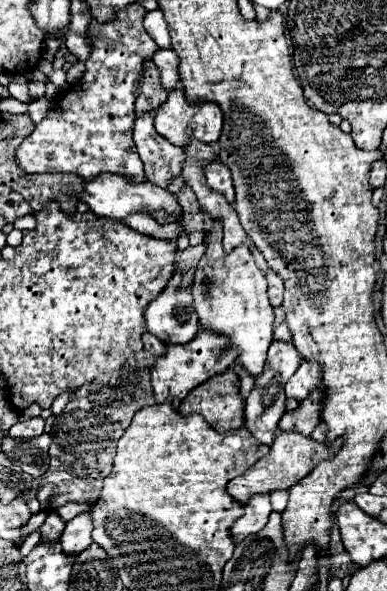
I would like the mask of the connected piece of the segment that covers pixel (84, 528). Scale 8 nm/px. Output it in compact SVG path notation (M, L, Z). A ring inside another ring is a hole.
M81 512L79 516L75 516L71 522L65 524L63 536L61 536L61 548L67 556L77 556L81 554L85 548L91 546L91 530L93 530L93 522L91 516L87 512Z

